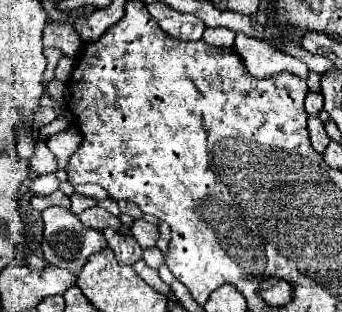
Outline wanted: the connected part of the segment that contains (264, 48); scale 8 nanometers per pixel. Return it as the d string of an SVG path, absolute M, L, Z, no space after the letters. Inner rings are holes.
M237 33L235 37L235 51L241 55L243 63L247 65L247 71L257 77L269 77L277 71L289 71L293 75L299 75L301 79L307 79L307 65L287 53L281 53L273 49L269 43L263 43L259 39L253 39L249 35Z

